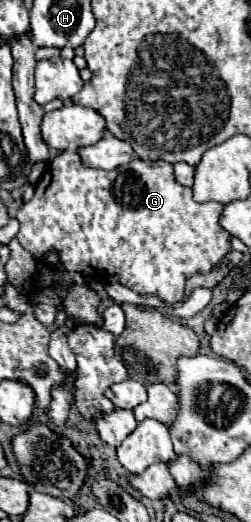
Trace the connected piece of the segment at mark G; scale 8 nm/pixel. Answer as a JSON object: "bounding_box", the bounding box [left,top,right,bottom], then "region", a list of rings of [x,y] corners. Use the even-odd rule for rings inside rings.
{"bounding_box":[16,152,232,304],"region":[[[60,152],[54,160],[48,162],[40,182],[36,184],[36,192],[32,196],[32,200],[24,202],[24,206],[18,210],[16,218],[20,222],[20,230],[16,234],[18,242],[36,258],[52,248],[56,248],[60,252],[60,260],[64,264],[64,268],[68,272],[80,272],[82,276],[96,280],[100,284],[108,284],[108,282],[118,282],[138,294],[156,294],[158,298],[162,298],[166,304],[176,304],[184,298],[184,284],[190,276],[194,274],[208,274],[214,266],[220,264],[220,260],[232,250],[230,248],[230,234],[226,230],[222,230],[220,226],[220,216],[222,216],[224,206],[220,202],[194,202],[192,198],[192,188],[188,186],[178,186],[178,182],[174,182],[174,168],[168,162],[152,162],[152,160],[140,160],[140,158],[132,158],[126,166],[118,166],[114,170],[100,170],[100,168],[92,168],[92,166],[84,166],[82,158],[78,158],[76,152]]]}

